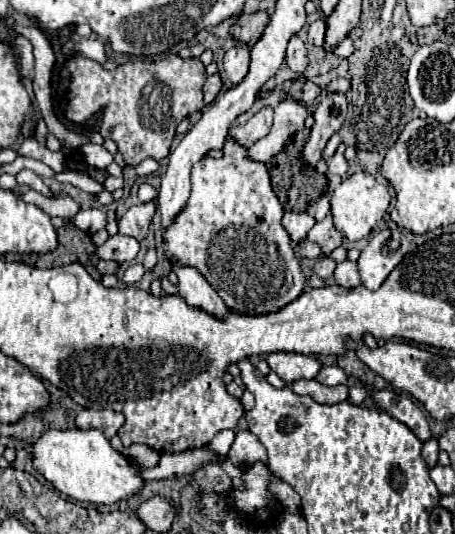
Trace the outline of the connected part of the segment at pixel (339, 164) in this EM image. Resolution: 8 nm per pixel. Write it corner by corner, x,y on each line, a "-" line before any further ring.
335,154
335,156
329,160
327,168
329,168
329,174
337,174
337,176
343,176
343,174
347,172
349,164
347,164
347,160
345,160
345,156
343,156
343,154

